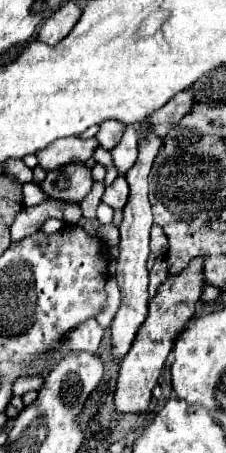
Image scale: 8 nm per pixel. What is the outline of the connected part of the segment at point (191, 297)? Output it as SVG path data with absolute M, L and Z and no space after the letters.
M192 258L192 262L180 272L180 274L172 274L166 278L166 282L162 282L158 286L156 296L150 300L150 308L148 308L148 318L144 320L144 324L140 326L130 352L122 358L120 364L120 372L118 372L118 386L116 386L116 396L114 396L114 404L118 408L118 412L144 412L150 404L152 398L152 388L158 382L158 376L164 368L164 362L172 350L172 342L176 338L176 334L180 334L180 330L186 326L186 322L194 316L196 310L196 302L202 296L202 288L204 288L204 258Z

